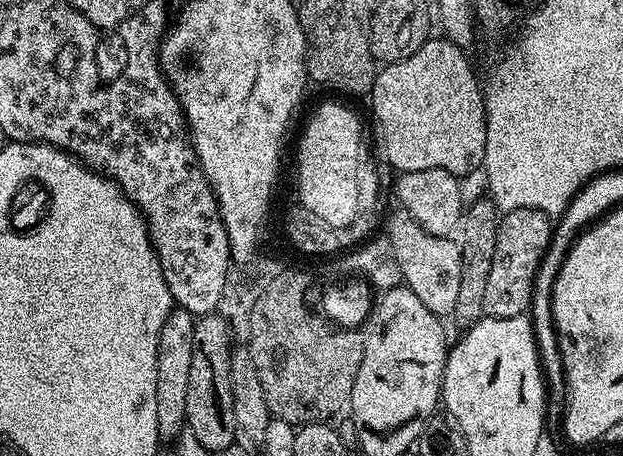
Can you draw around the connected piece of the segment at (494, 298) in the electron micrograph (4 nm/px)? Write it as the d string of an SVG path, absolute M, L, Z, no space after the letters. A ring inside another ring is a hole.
M531 208L510 210L500 219L495 238L495 256L491 261L491 272L488 273L487 292L484 293L483 308L488 317L519 316L532 307L537 270L549 250L553 231L549 215Z

